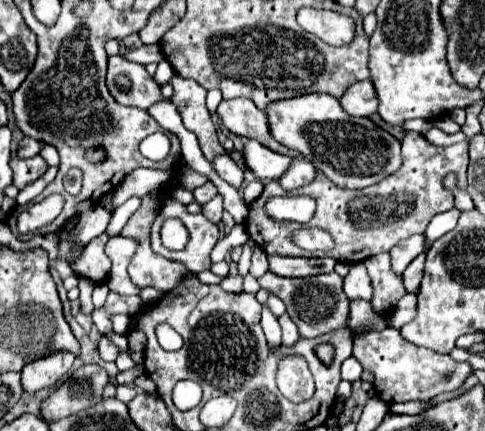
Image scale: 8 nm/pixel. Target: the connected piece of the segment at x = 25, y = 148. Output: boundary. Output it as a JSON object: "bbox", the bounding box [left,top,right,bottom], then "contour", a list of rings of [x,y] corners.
{"bbox":[18,138,42,158],"contour":[[[24,138],[18,146],[18,156],[20,158],[32,158],[32,156],[40,154],[40,150],[42,150],[42,142],[32,140],[32,138]]]}

